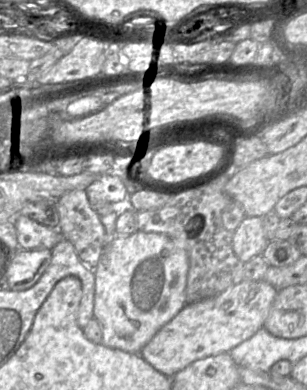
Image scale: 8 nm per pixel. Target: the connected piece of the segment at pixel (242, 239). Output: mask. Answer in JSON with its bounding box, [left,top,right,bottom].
[232,216,268,263]

